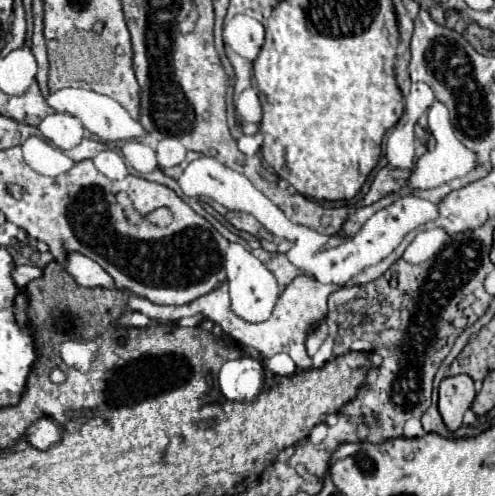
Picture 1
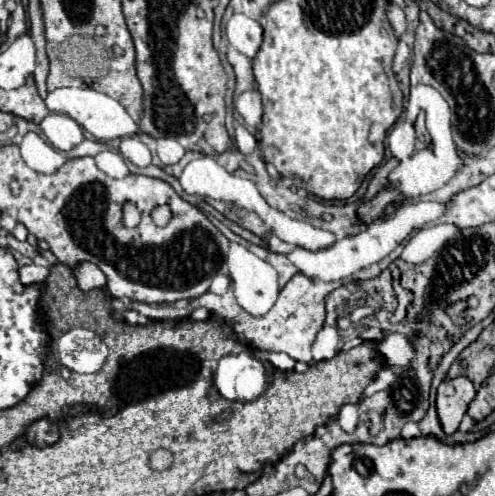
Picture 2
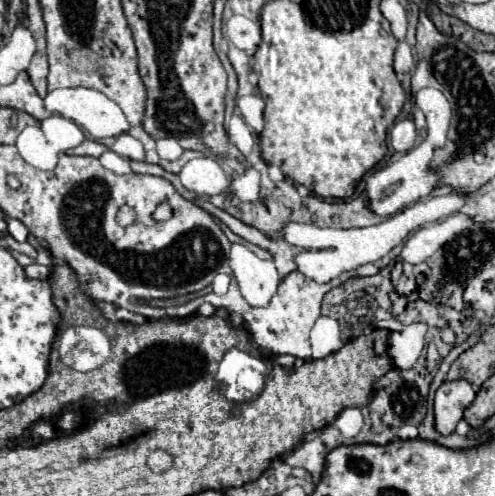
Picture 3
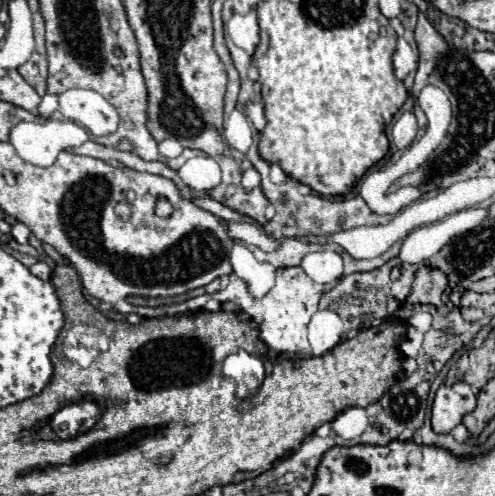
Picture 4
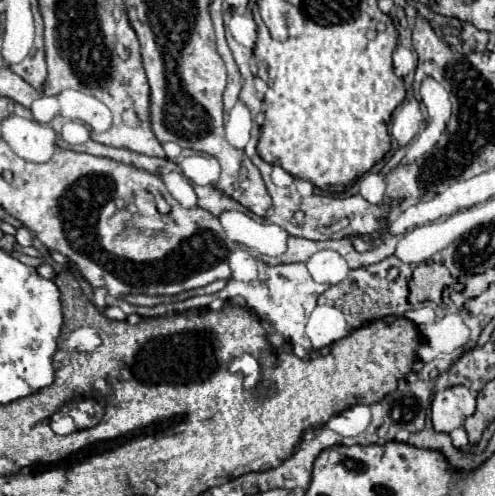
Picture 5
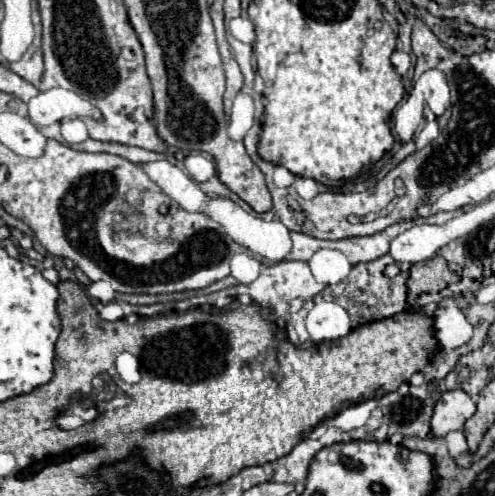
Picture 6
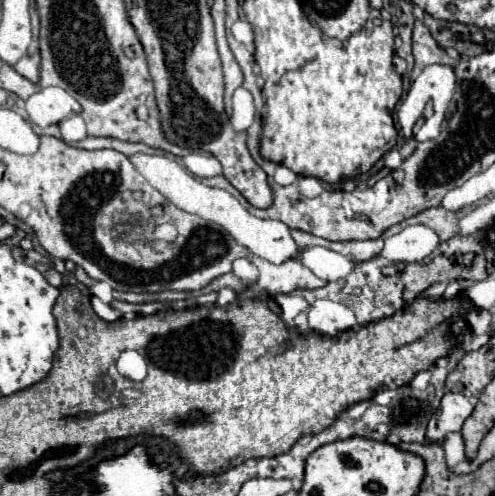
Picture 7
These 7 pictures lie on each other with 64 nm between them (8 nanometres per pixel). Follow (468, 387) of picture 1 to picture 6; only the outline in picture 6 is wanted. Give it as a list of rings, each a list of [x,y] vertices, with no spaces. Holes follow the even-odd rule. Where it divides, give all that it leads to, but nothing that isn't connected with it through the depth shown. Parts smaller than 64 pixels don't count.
[[[448,390],[434,406],[430,420],[432,436],[446,436],[452,430],[462,430],[464,422],[476,412],[476,404],[464,390]]]

